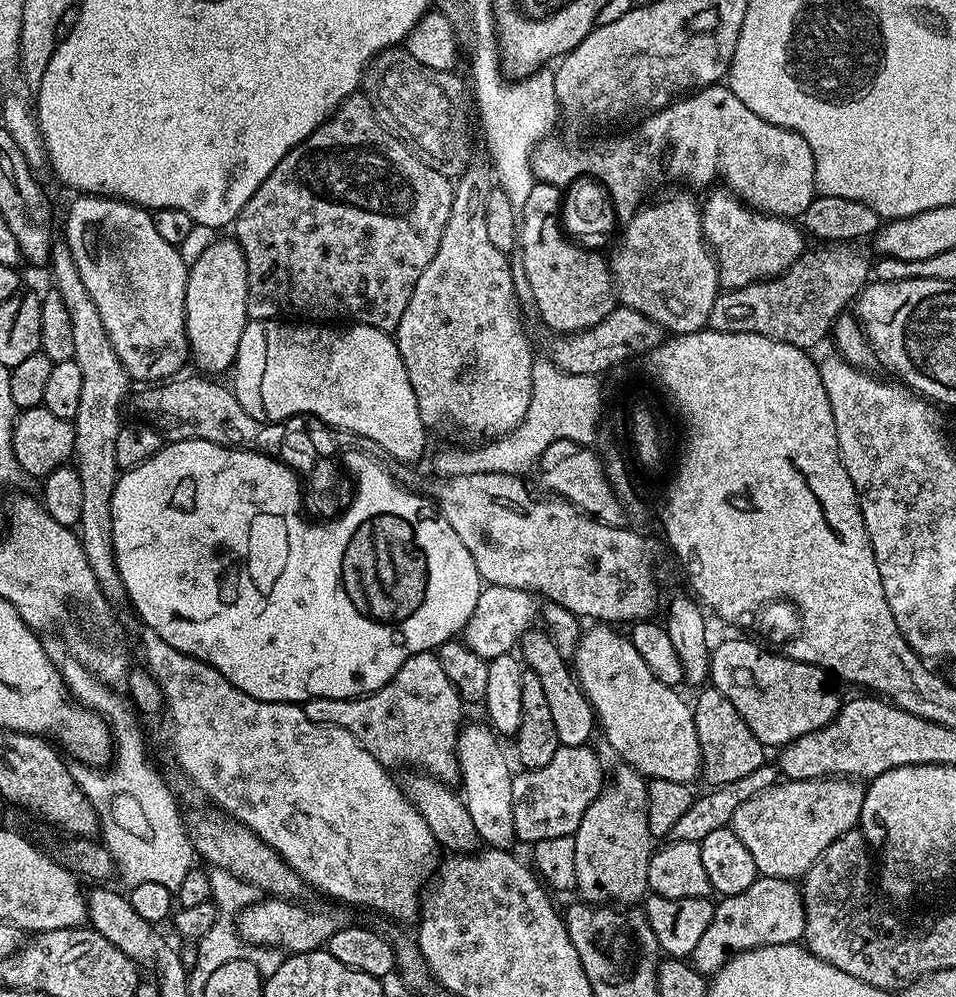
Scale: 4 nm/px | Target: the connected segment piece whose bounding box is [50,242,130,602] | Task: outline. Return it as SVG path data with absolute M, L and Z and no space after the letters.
M53 243L51 268L52 280L56 283L53 284L54 290L62 294L62 300L70 310L74 326L74 358L78 362L78 370L82 370L82 399L72 426L76 446L74 467L82 478L82 514L78 535L86 550L86 562L90 562L90 570L94 570L100 589L107 594L109 600L119 602L125 599L125 594L112 545L112 495L116 478L122 471L118 466L116 453L118 430L122 426L120 411L123 410L124 399L128 396L130 377L110 342L110 334L106 334L102 314L98 314L94 298L90 298L90 290L86 290L82 274L78 274L74 254L68 249L67 243Z

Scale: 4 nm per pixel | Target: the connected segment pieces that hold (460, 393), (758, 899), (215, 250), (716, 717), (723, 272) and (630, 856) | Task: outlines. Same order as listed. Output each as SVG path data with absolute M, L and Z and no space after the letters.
M469 166L458 177L452 189L452 209L450 222L446 222L446 234L442 234L442 242L438 246L438 254L430 258L430 266L422 270L422 278L418 278L418 286L414 286L414 294L410 294L410 306L402 313L398 326L394 329L394 339L398 346L398 354L402 354L402 362L406 366L406 374L410 374L410 386L414 386L414 398L418 398L418 410L422 414L422 422L429 428L439 424L449 424L460 432L465 432L472 442L492 441L514 431L526 418L526 410L530 410L532 397L532 344L528 341L528 332L524 329L524 320L520 317L520 304L516 301L516 280L512 277L512 268L508 265L509 257L494 242L490 242L486 231L486 201L490 198L490 190L494 187L494 176L487 167Z
M760 876L750 890L723 897L716 904L710 926L706 926L698 946L694 946L690 957L692 967L705 974L715 974L729 958L737 956L739 952L803 941L806 926L804 898L801 889L794 885L792 880L777 876Z
M217 238L204 253L198 257L198 262L191 264L186 282L186 306L184 307L184 325L188 331L188 350L191 363L196 363L201 373L227 373L235 365L238 354L238 342L242 342L242 330L248 325L248 271L246 258L235 238Z
M704 686L694 699L692 717L698 730L698 746L700 747L700 776L705 785L729 784L738 778L746 778L750 770L758 770L766 762L766 745L754 738L754 730L746 726L746 718L734 710L734 702L722 694L722 690Z
M727 186L713 187L708 194L702 200L700 216L704 238L718 261L721 289L731 290L759 280L773 280L805 252L806 236L799 223L748 207Z
M616 762L610 779L590 802L574 836L575 891L597 906L636 906L649 895L648 867L654 839L647 821L649 781L635 768Z

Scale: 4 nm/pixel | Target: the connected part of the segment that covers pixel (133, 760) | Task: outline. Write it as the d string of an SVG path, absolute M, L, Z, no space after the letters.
M77 663L70 664L62 670L67 689L81 705L99 711L112 733L115 752L110 766L112 772L81 762L75 763L70 771L99 814L100 836L115 862L117 877L128 888L155 882L175 892L195 865L195 848L173 792L148 760L137 709L130 702L114 708L114 698L110 693L96 692L95 688L100 684L97 677Z

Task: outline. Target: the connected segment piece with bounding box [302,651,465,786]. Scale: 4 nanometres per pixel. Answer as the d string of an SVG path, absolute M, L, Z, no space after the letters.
M435 651L406 658L402 670L398 670L386 686L368 696L358 696L354 700L314 698L305 700L302 707L310 722L336 724L354 734L361 746L370 750L370 754L389 770L396 770L396 767L419 770L449 786L459 781L456 739L465 719L465 709Z

